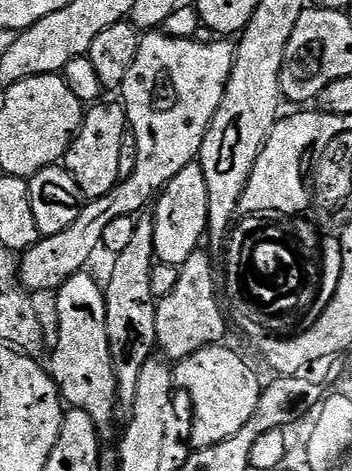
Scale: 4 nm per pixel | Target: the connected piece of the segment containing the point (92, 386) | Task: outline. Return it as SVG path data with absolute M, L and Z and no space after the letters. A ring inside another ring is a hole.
M87 270L70 277L55 292L56 341L51 348L50 374L60 390L60 397L69 408L87 413L90 421L104 429L112 418L117 418L116 378L110 361L110 341L106 341L106 297L104 287L88 275Z

